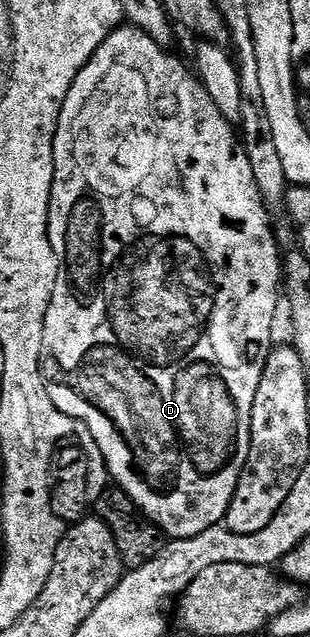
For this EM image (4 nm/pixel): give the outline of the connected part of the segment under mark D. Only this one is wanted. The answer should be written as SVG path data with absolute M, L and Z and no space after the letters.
M120 25L115 32L104 41L99 48L91 54L91 60L77 73L73 85L63 102L63 108L57 121L55 130L55 180L51 186L51 204L47 207L47 239L51 242L51 248L59 259L59 276L53 289L53 297L49 301L49 309L45 313L45 333L43 334L43 352L39 366L43 372L43 385L46 398L53 401L53 405L63 414L67 414L75 423L84 423L88 431L97 441L97 449L107 462L110 478L126 493L128 497L139 507L139 510L147 516L151 522L158 525L164 536L172 540L197 537L210 527L220 526L227 518L227 510L233 501L233 493L239 484L241 473L245 469L245 461L249 457L251 448L251 418L253 417L253 401L257 397L257 385L261 385L261 373L265 373L265 361L271 356L273 342L271 334L275 331L275 310L281 305L281 250L277 242L276 232L271 231L271 219L268 208L265 206L261 193L257 189L257 181L253 181L253 169L249 169L249 157L243 150L243 144L236 128L213 105L213 97L204 89L202 83L193 74L192 68L187 67L175 55L167 52L168 48L162 43L153 41L139 27Z

